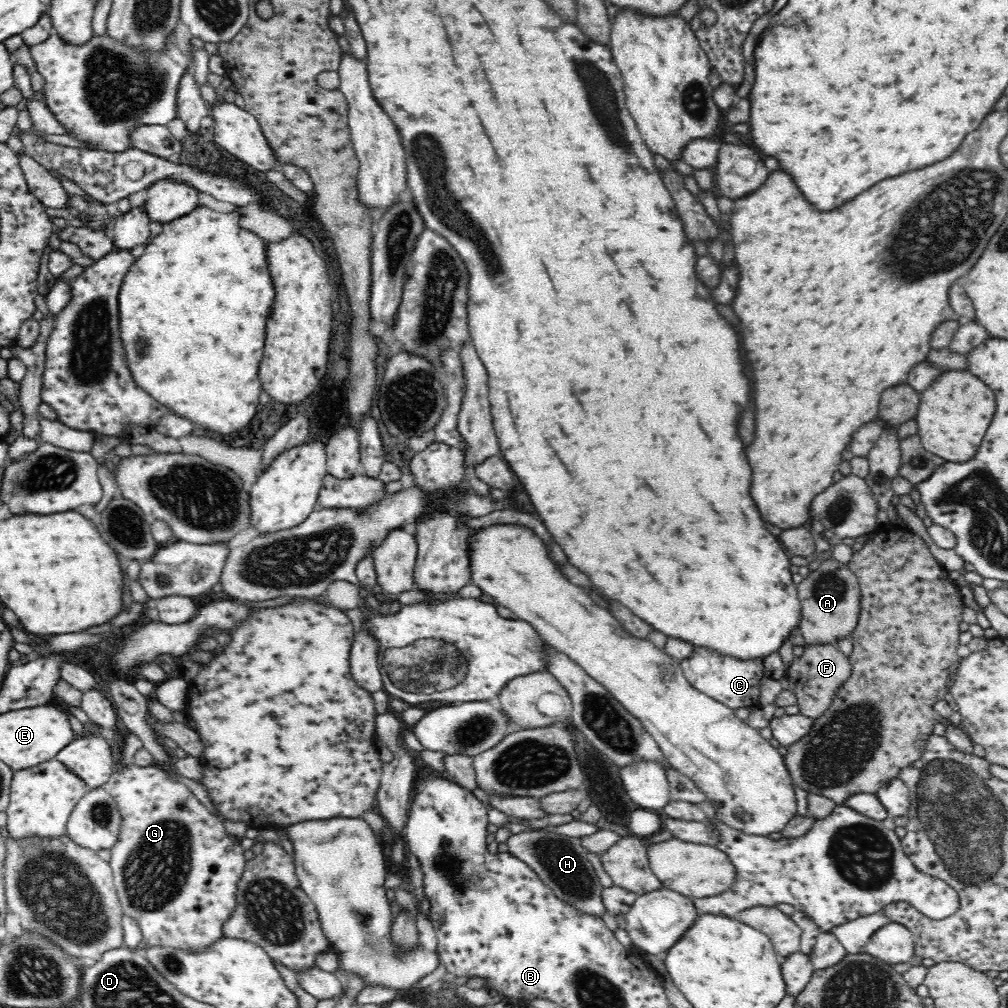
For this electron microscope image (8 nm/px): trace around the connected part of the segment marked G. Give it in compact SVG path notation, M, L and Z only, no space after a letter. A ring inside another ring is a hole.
M136 763L124 765L112 774L110 780L102 788L113 796L113 799L118 803L120 813L122 813L122 832L120 832L120 838L118 838L116 846L110 850L111 869L113 870L114 884L123 913L134 917L140 923L140 927L142 927L142 935L144 935L142 945L160 944L184 949L203 949L213 940L224 935L222 925L228 920L236 906L236 881L240 878L242 871L244 871L244 864L247 862L243 855L245 848L241 845L239 839L227 831L221 819L214 816L196 798L196 795L188 788L188 785L174 779L170 773L164 771L164 767L138 766Z

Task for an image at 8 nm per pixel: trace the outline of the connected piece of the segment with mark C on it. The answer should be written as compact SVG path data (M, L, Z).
M698 646L689 658L679 660L687 681L706 696L725 704L733 711L740 708L759 708L760 684L766 678L765 658L741 660L728 654L721 654L712 648Z

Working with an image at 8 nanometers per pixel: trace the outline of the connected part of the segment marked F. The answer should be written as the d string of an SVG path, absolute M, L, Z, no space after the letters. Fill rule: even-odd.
M805 643L801 656L794 656L786 669L784 685L794 691L798 697L799 713L815 721L832 702L835 690L848 678L848 669L852 668L848 657L840 652L834 643Z

